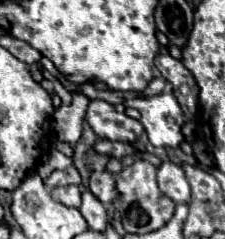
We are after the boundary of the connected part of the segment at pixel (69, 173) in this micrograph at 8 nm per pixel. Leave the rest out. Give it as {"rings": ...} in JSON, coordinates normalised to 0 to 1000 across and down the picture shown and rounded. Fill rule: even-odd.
{"rings":[[[307,695],[289,711],[244,711],[209,753],[191,753],[209,795],[236,795],[244,778],[307,778],[307,770],[360,770],[360,736],[333,695]]]}

